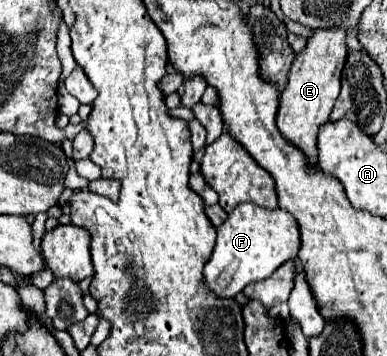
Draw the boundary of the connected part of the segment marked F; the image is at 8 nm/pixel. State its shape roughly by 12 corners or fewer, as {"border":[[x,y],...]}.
{"border":[[239,204],[217,228],[207,286],[235,298],[301,248],[287,210]]}

